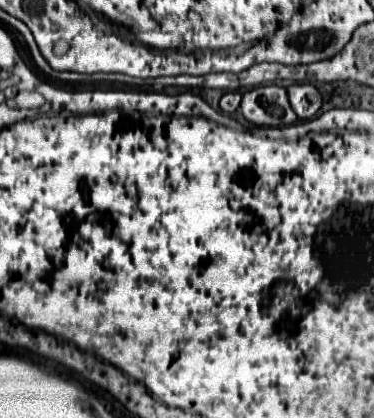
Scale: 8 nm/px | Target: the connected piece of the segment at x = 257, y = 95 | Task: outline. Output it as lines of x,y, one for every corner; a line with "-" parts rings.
277,84
257,86
247,90
241,100
243,116
257,126
289,126
297,122
287,90

